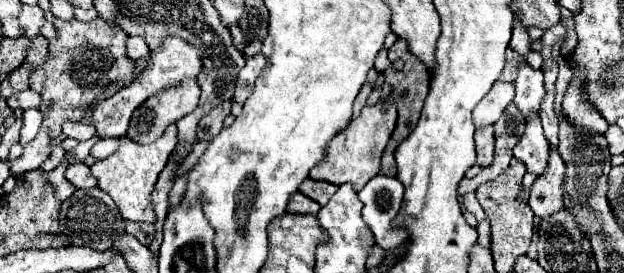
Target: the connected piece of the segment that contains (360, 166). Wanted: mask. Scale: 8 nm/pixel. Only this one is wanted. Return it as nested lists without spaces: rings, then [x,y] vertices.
[[[378,102],[374,106],[366,106],[346,130],[342,130],[340,134],[336,134],[336,138],[332,138],[332,142],[328,142],[324,150],[324,160],[310,170],[310,178],[332,182],[338,186],[344,182],[352,182],[356,192],[360,192],[366,186],[366,182],[380,172],[380,158],[390,134],[394,132],[394,126],[396,126],[394,104]]]

